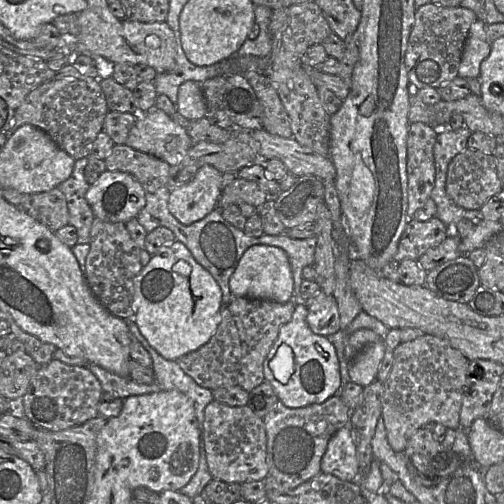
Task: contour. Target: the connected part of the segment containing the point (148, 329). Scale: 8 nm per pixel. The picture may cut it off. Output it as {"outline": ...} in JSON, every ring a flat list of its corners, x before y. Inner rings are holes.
{"outline":[[177,239,152,255,134,281,133,321,148,344,171,361,210,340,221,321,221,306,219,284]]}

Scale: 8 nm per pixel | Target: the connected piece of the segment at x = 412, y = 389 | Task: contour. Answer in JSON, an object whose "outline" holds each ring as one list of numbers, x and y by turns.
{"outline":[[429,334,401,342,394,349,393,366,383,383,382,397,382,419,394,451,403,452,412,434,429,422,461,429,460,411,469,362,448,341]]}

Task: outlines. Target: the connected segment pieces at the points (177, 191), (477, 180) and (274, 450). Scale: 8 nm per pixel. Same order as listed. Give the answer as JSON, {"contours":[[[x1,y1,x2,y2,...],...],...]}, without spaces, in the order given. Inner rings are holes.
{"contours":[[[205,165,189,182,171,189,169,211,179,222,192,224,218,207,222,191,223,173]],[[467,148,449,163,446,191,456,205,467,210,480,210,501,190,493,155]],[[334,395,320,404,289,408,278,401,264,417,269,475,285,487,295,488,321,472,321,460,331,437,348,426,351,410]]]}

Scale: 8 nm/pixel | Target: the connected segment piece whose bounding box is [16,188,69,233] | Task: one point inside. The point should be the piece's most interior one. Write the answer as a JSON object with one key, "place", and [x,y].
{"place":[50,208]}

